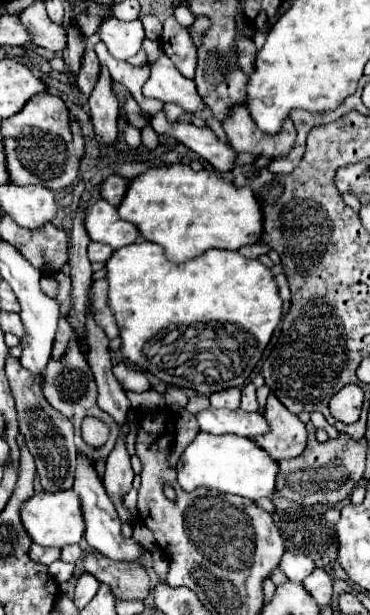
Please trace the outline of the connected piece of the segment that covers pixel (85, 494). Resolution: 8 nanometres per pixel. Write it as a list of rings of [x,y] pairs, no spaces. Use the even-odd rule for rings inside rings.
[[[77,455],[77,475],[75,475],[73,489],[77,491],[77,495],[81,499],[81,507],[83,507],[83,515],[85,515],[85,523],[87,523],[85,539],[87,539],[89,547],[103,553],[105,557],[109,557],[113,561],[141,563],[143,547],[135,539],[125,539],[121,535],[121,519],[119,519],[113,503],[109,501],[109,497],[105,493],[105,487],[103,487],[101,479],[95,473],[93,463],[89,463],[89,459],[85,455]]]

